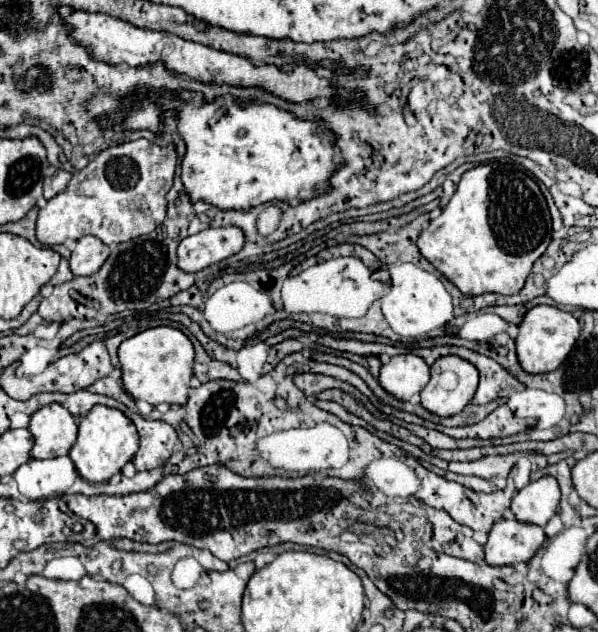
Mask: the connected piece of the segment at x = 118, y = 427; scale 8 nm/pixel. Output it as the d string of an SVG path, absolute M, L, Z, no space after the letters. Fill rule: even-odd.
M94 405L78 425L78 439L70 449L70 459L74 461L78 473L90 483L104 483L116 475L138 451L138 431L134 423L120 413L104 405Z

